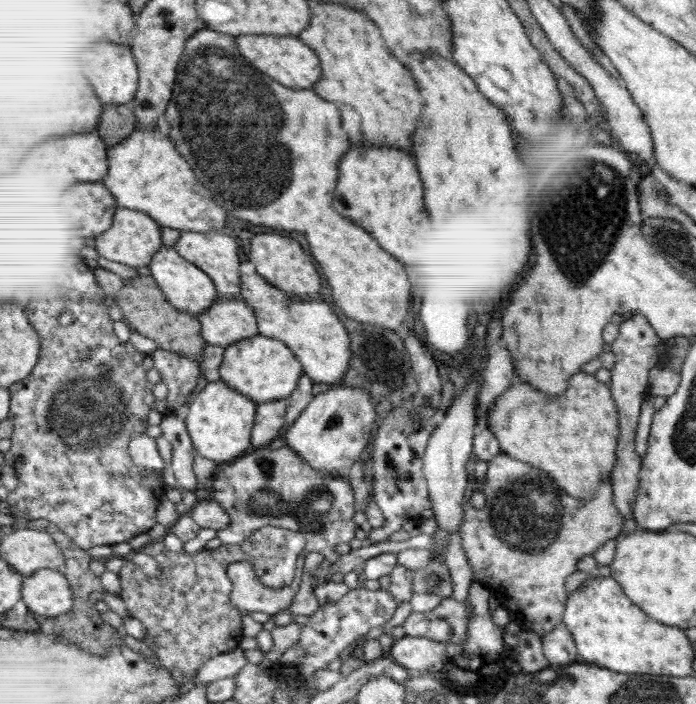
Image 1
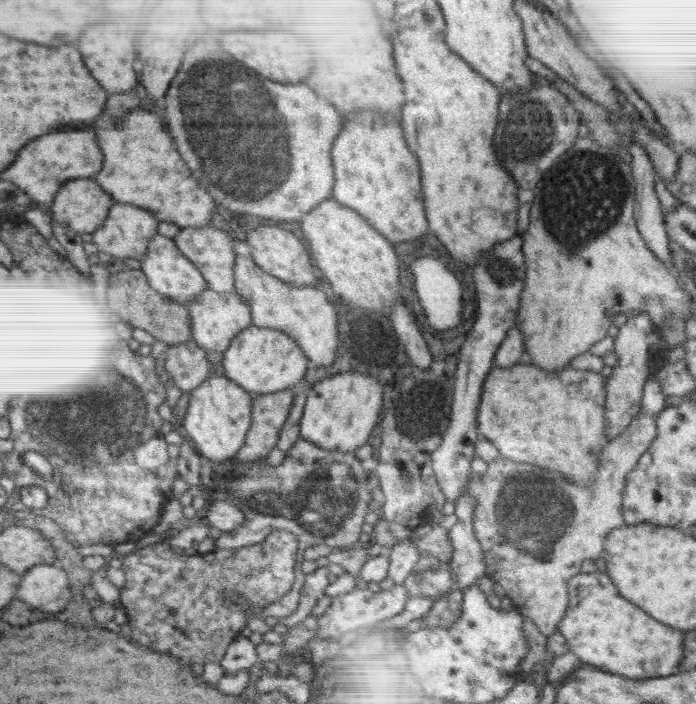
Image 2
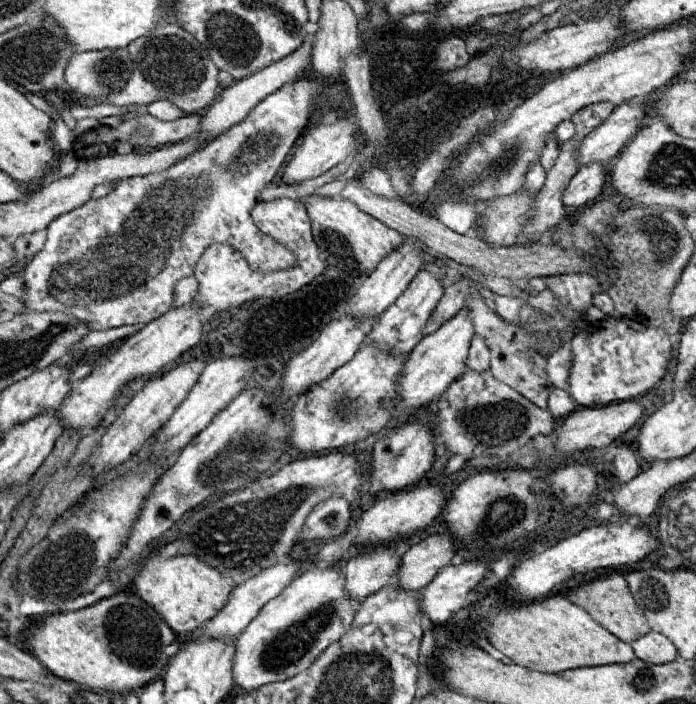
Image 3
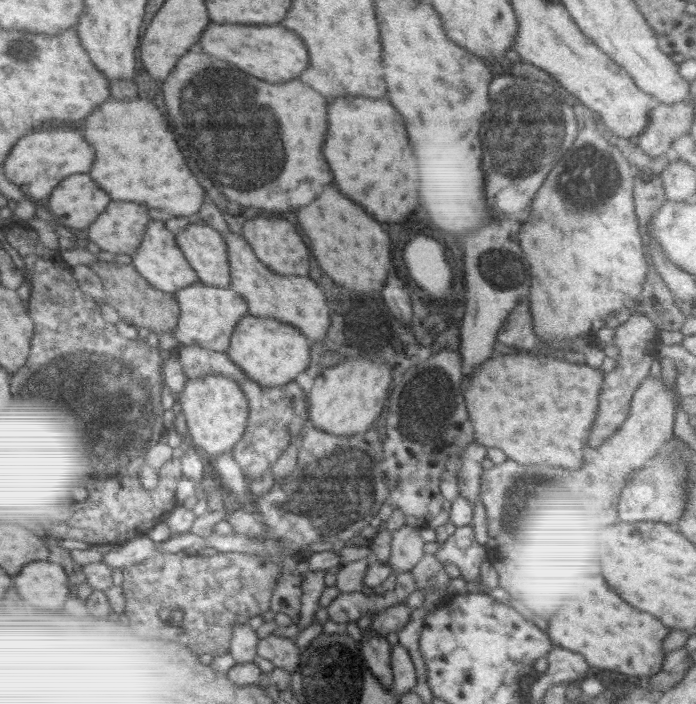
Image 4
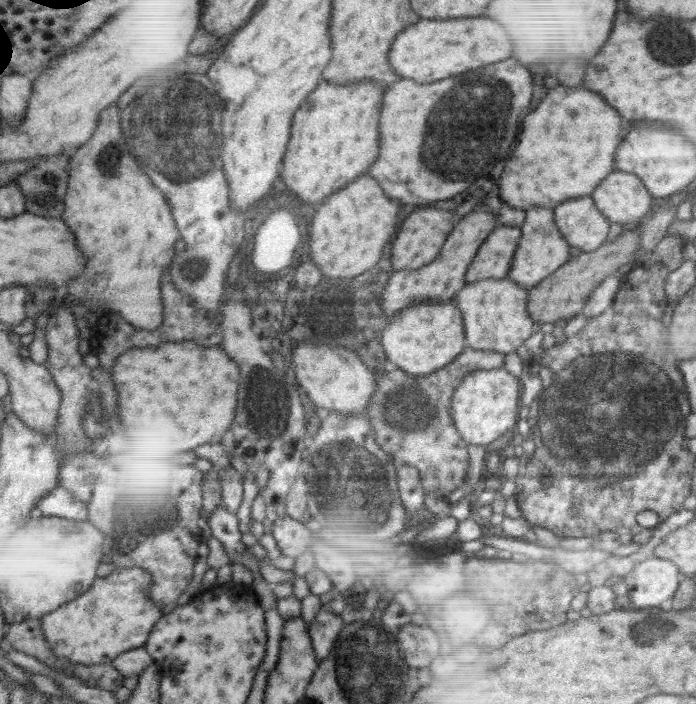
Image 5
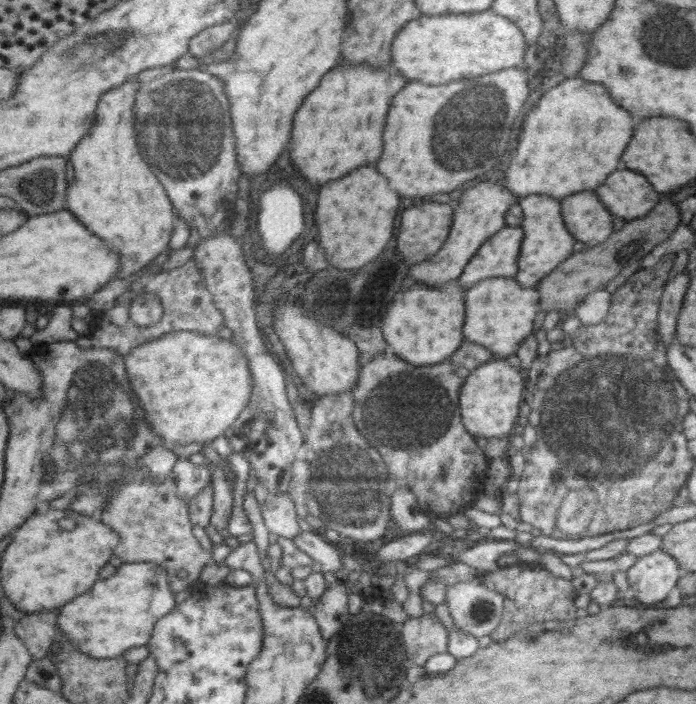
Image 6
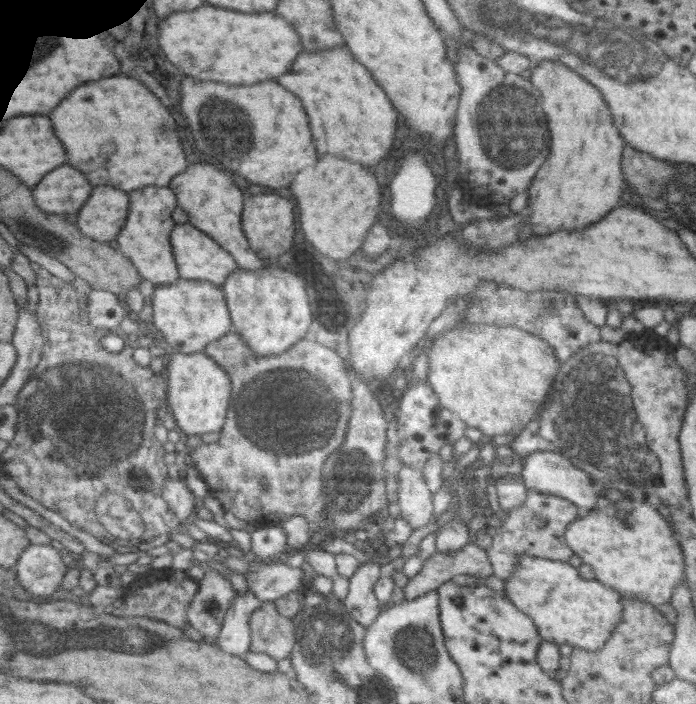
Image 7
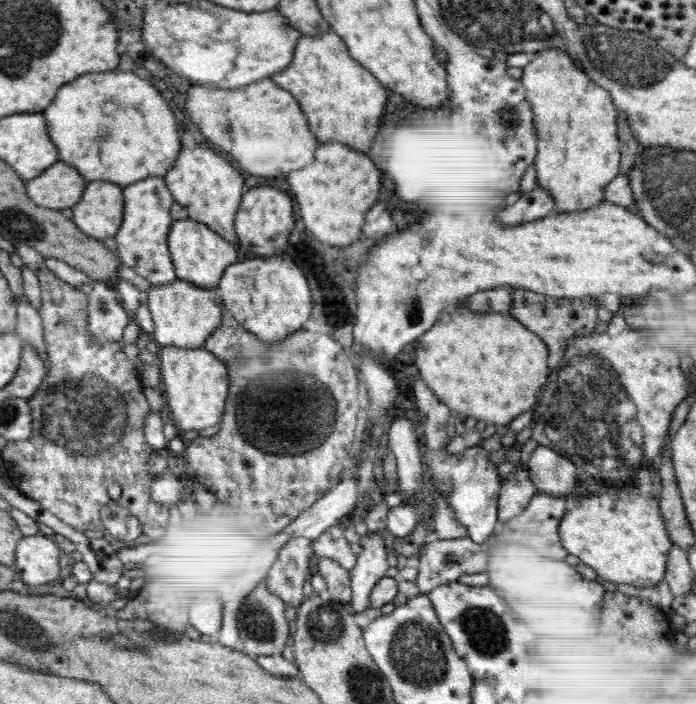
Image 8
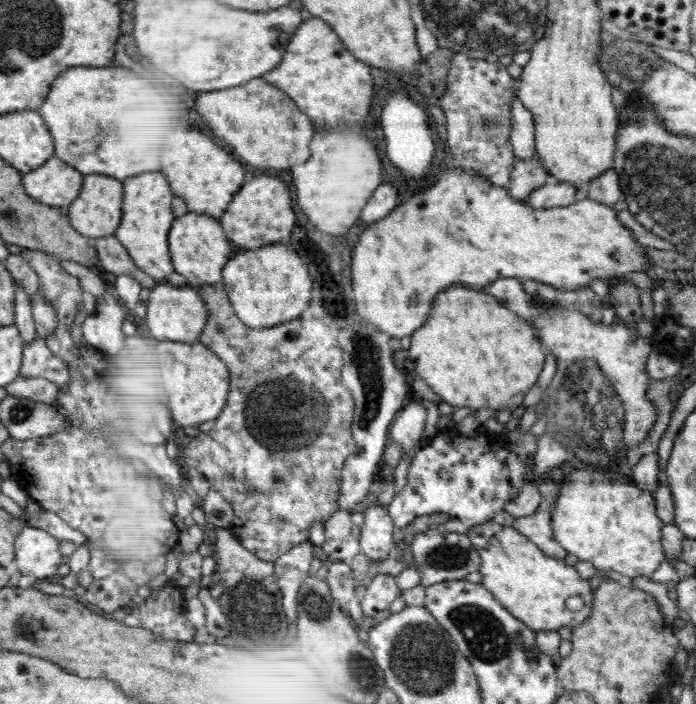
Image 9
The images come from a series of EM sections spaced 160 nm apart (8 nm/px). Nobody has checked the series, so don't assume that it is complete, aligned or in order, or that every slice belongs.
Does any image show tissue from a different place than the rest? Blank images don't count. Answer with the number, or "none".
3

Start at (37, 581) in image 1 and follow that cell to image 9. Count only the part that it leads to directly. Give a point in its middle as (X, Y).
(38, 552)

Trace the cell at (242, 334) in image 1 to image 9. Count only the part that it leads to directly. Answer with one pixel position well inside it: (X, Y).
(174, 314)

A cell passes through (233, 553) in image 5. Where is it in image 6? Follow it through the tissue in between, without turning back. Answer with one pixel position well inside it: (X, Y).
(222, 503)

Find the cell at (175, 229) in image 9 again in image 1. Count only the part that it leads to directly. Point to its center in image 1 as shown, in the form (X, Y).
(215, 254)

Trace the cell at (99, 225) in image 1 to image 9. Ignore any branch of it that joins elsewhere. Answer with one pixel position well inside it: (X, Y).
(56, 185)

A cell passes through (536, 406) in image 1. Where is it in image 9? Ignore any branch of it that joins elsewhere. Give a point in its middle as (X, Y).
(474, 353)

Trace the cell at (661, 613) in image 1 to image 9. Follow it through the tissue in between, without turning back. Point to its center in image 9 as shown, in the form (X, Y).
(602, 518)

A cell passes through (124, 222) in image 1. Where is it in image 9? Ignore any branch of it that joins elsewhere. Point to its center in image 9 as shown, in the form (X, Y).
(97, 213)

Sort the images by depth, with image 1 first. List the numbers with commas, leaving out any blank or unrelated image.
1, 2, 4, 5, 6, 7, 8, 9

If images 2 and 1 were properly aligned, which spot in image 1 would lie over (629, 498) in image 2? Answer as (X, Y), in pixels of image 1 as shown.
(629, 498)

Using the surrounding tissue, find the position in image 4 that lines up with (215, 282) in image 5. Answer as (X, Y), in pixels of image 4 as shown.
(480, 282)

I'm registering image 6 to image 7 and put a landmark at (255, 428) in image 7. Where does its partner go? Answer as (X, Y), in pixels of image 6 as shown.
(440, 428)

